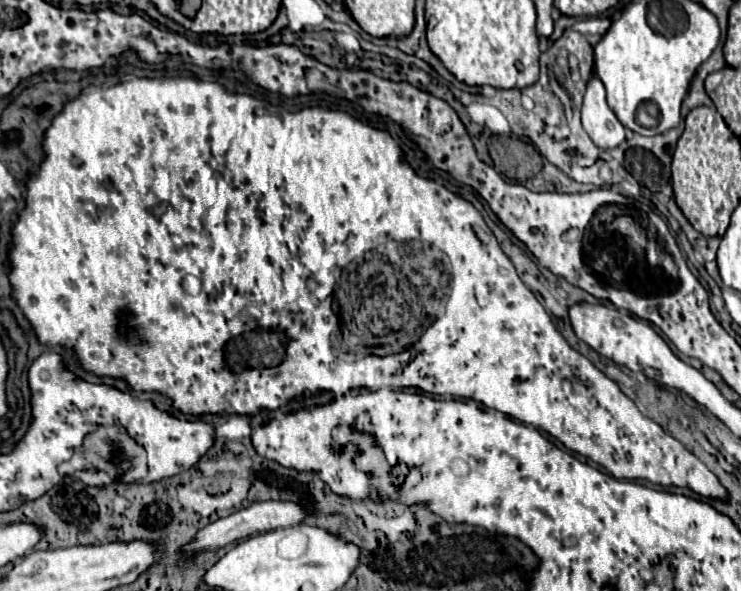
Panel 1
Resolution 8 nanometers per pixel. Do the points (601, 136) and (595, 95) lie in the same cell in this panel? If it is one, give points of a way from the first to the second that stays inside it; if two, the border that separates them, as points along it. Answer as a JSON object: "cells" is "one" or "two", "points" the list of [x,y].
{"cells":"one","points":[[593,114]]}

